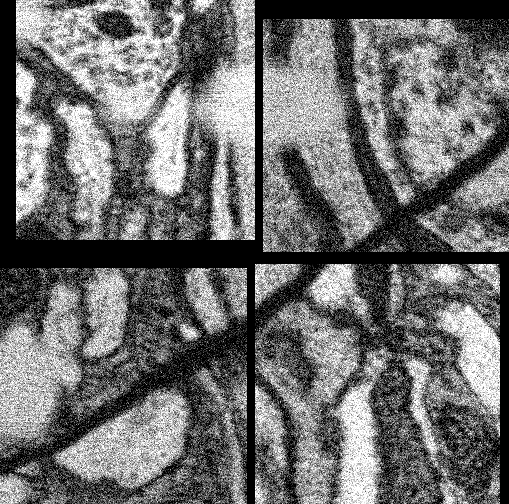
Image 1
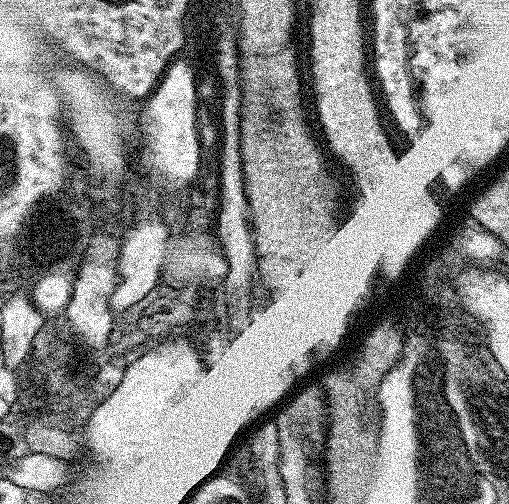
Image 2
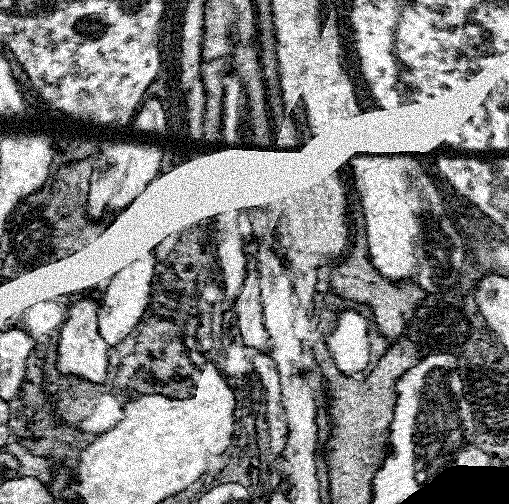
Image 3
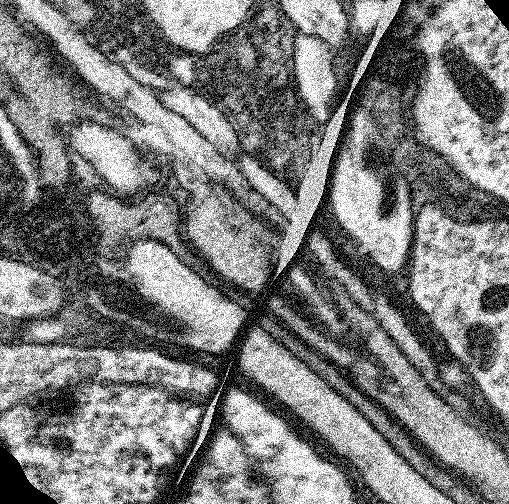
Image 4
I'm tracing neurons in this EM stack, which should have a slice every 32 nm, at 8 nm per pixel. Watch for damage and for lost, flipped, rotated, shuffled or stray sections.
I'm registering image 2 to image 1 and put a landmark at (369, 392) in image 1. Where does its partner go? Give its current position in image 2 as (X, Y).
(408, 373)

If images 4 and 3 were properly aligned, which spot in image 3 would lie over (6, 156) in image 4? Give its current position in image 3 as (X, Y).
(424, 397)

